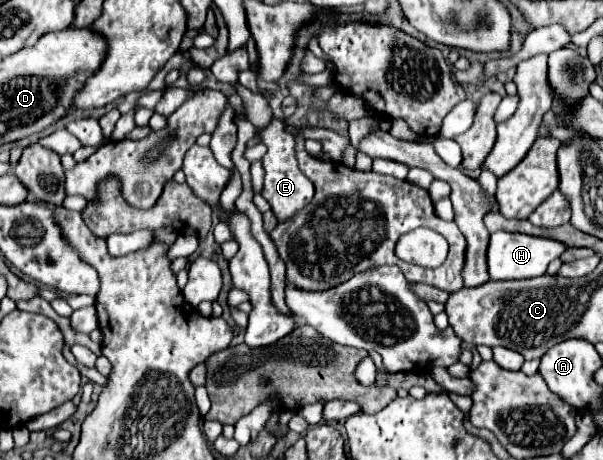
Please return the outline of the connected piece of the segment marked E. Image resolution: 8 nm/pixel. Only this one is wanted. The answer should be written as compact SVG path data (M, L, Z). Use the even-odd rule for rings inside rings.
M273 119L273 123L261 131L263 143L267 147L267 153L263 155L263 169L265 169L265 187L263 187L263 197L269 201L275 217L279 221L287 221L289 217L293 217L293 213L297 213L299 209L303 209L311 199L313 199L313 183L301 173L299 165L297 165L297 157L295 157L295 139L293 135L289 135L283 129L283 121Z

